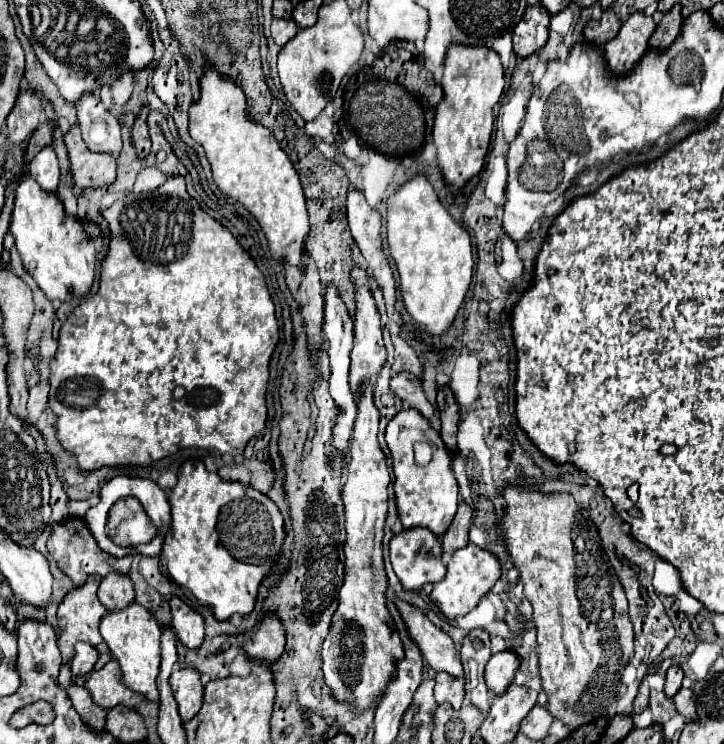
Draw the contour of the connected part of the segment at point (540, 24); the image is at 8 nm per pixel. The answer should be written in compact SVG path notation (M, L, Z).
M528 6L524 12L524 20L516 24L512 38L514 38L514 54L518 58L528 58L536 54L548 42L548 28L550 28L550 14L542 6Z

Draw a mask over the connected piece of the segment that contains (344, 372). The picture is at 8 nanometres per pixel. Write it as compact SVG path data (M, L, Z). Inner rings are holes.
M326 284L326 294L324 294L324 334L330 346L330 396L334 398L334 402L340 408L338 414L338 422L334 428L334 436L332 436L332 446L336 446L340 452L348 450L348 438L352 434L354 428L354 420L356 420L356 400L350 392L350 384L348 384L348 368L350 368L350 350L352 350L352 340L354 340L354 320L350 318L346 304L340 300L338 288L336 284Z

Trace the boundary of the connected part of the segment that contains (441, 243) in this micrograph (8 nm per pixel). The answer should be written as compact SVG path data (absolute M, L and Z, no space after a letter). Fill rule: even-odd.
M414 176L410 182L406 182L390 200L388 200L388 218L386 218L386 234L388 234L388 246L390 256L396 260L398 266L398 280L400 280L400 292L404 306L408 314L424 326L424 330L432 336L442 336L448 326L454 322L466 292L470 288L472 280L472 246L468 232L448 214L448 210L440 204L432 184L426 180L426 176Z

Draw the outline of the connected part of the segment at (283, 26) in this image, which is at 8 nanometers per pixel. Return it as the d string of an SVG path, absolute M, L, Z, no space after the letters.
M274 18L272 20L272 40L278 46L284 46L290 38L294 38L298 32L298 26L294 20L284 20L284 18Z

